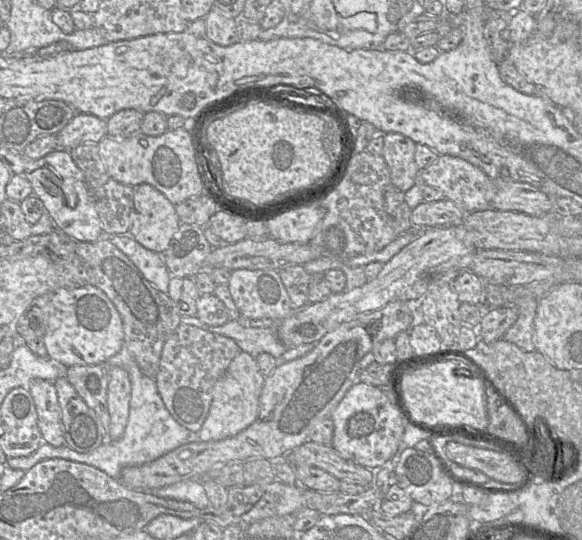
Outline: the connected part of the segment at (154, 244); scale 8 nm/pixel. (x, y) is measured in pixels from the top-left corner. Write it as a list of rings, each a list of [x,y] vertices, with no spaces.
[[[149,184],[134,187],[132,236],[143,247],[162,254],[181,222],[173,205],[159,190]]]

